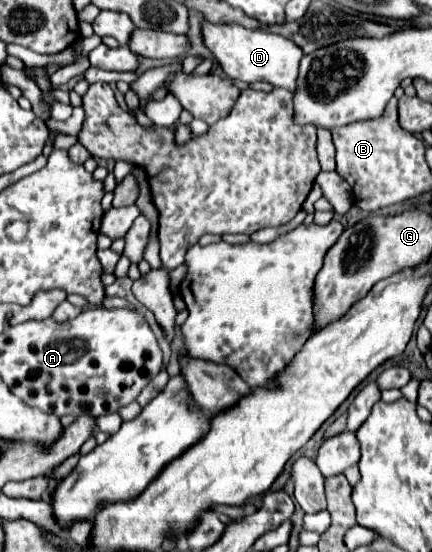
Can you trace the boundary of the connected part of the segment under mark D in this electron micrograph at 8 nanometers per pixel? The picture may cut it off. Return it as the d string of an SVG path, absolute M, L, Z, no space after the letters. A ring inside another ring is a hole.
M207 20L201 26L201 34L203 34L203 44L209 48L213 58L221 64L223 72L231 80L239 80L245 84L263 80L271 82L273 86L287 88L291 92L295 90L295 80L303 50L295 46L291 40L279 34L267 34L263 30L247 30L239 24L211 24Z

